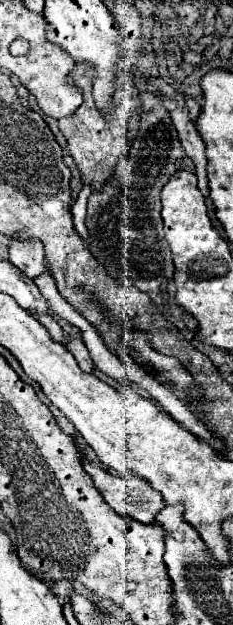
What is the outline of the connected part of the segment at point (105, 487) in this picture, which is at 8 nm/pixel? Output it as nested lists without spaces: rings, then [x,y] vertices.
[[[82,459],[82,467],[94,481],[94,487],[100,491],[104,501],[122,517],[132,517],[140,523],[152,523],[156,513],[164,507],[162,495],[136,475],[116,477],[98,465],[88,463],[86,459]]]

